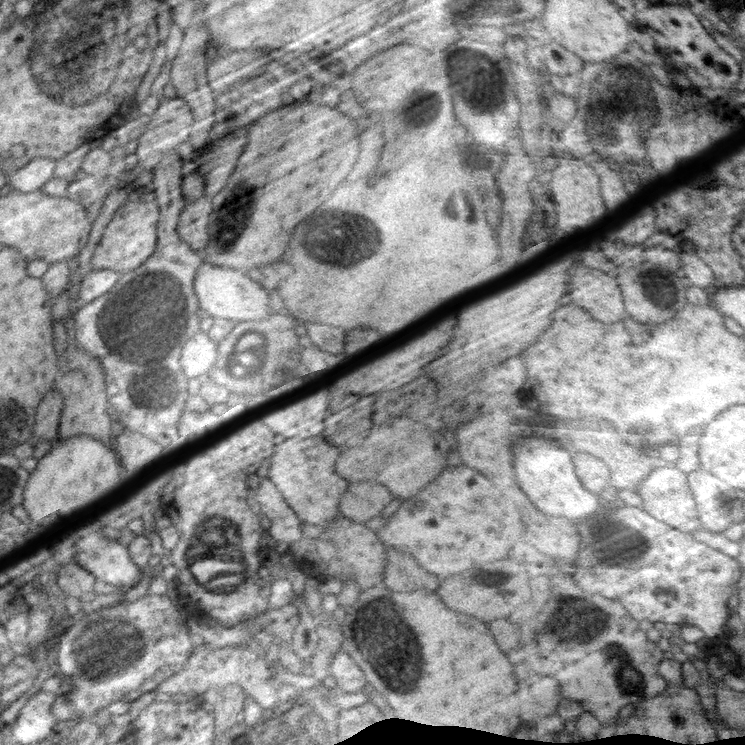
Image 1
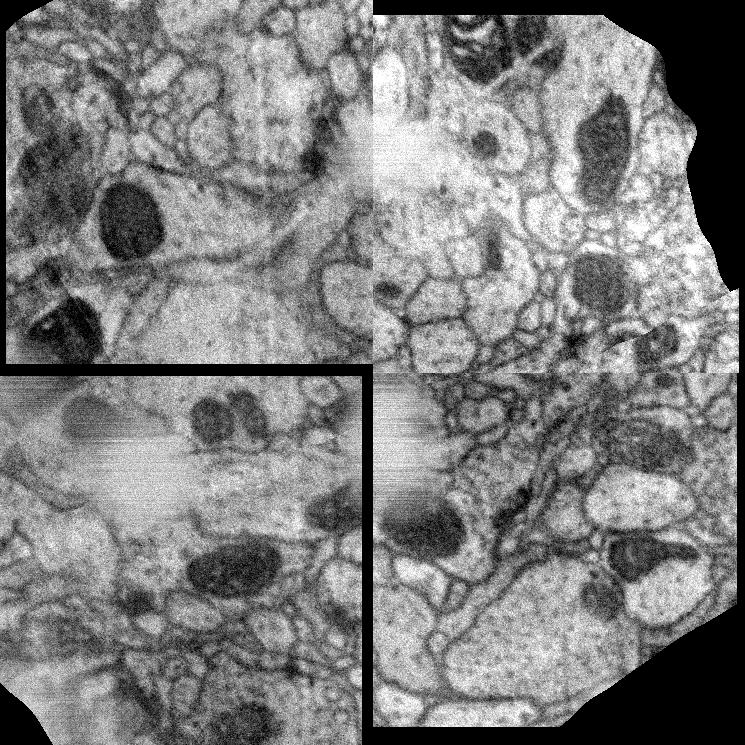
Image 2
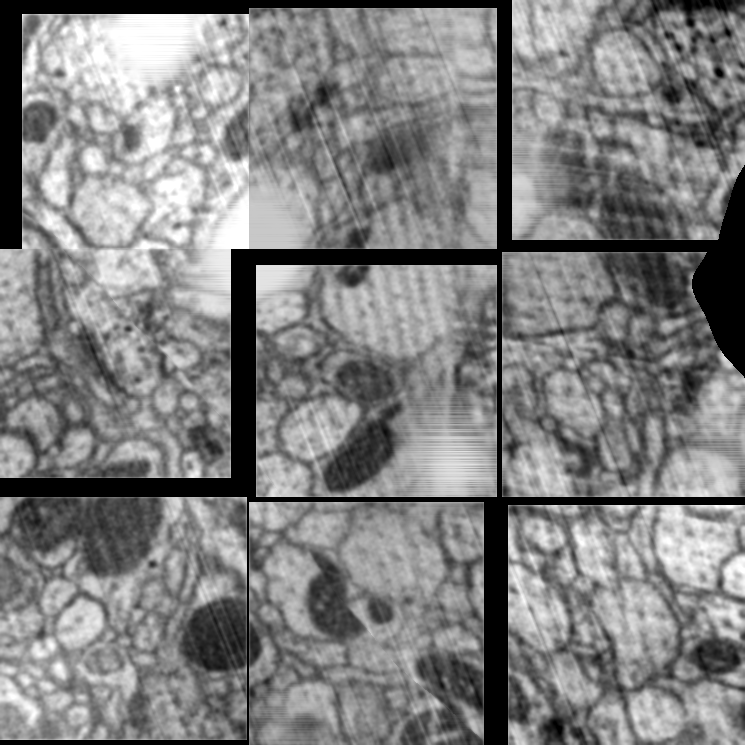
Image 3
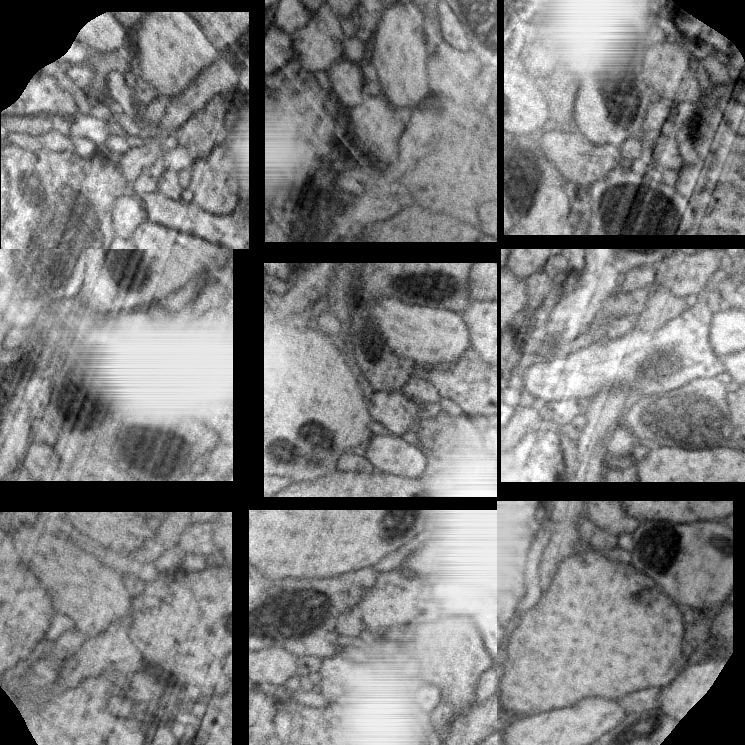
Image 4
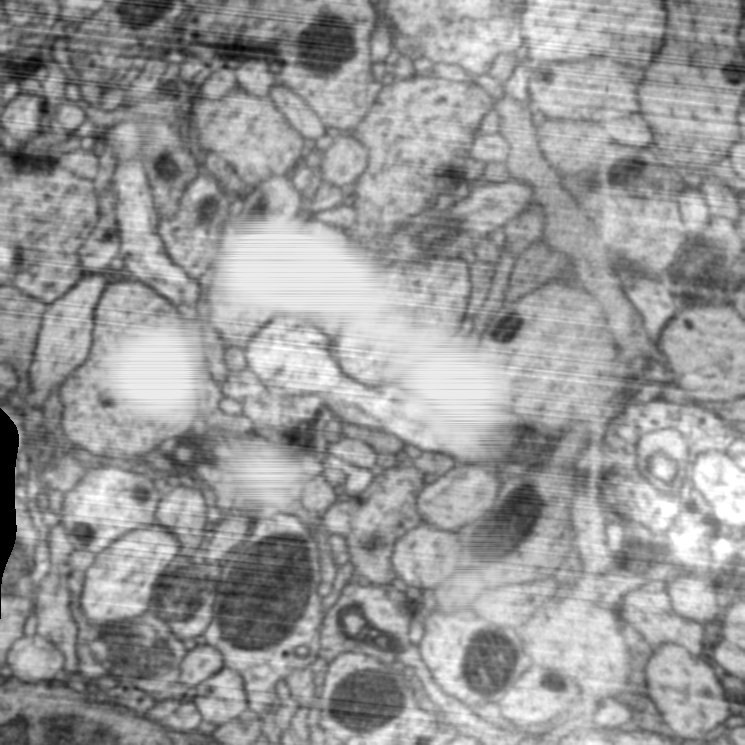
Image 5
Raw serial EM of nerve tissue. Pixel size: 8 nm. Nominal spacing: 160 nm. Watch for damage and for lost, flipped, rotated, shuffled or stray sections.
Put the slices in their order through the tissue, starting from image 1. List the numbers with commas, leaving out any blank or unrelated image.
1, 2, 4, 3, 5

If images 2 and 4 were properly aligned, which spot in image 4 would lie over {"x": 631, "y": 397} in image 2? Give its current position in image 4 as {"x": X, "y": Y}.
{"x": 655, "y": 379}

